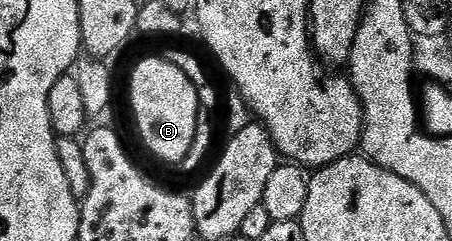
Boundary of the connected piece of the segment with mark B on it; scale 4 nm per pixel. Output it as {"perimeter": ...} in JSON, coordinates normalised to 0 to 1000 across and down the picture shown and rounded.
{"perimeter":[[[367,232],[325,237],[301,261],[290,303],[290,469],[319,610],[347,664],[394,689],[409,643],[418,643],[436,560],[436,361],[427,361],[418,311],[409,311],[400,278],[383,278]]]}

